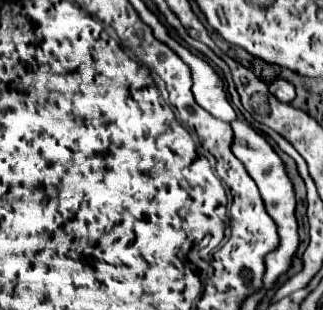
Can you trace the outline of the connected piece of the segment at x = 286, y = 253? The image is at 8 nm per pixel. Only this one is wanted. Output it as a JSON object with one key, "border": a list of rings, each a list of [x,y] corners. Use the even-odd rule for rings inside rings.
{"border":[[[234,120],[232,122],[232,132],[234,132],[234,140],[232,140],[232,154],[244,164],[246,172],[250,174],[250,178],[256,182],[260,196],[264,200],[266,212],[272,216],[272,220],[278,226],[278,236],[280,236],[280,244],[276,246],[276,250],[272,250],[264,262],[266,262],[266,272],[264,272],[264,284],[268,284],[268,288],[274,286],[274,282],[278,280],[280,274],[284,274],[290,264],[292,264],[292,256],[298,248],[298,224],[296,224],[296,216],[294,216],[294,208],[296,208],[296,200],[294,200],[294,188],[292,182],[284,170],[284,164],[280,160],[280,156],[272,150],[272,146],[264,140],[264,136],[260,136],[258,132],[254,132],[250,128],[248,122],[240,122]]]}

